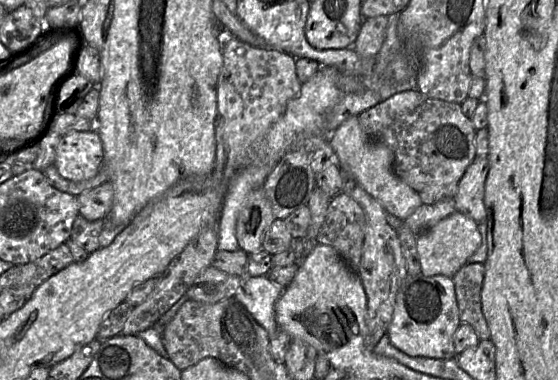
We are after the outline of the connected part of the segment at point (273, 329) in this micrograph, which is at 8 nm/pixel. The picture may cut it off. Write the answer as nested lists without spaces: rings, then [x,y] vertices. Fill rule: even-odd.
[[[244,275],[242,284],[234,298],[242,303],[255,321],[264,328],[271,340],[278,332],[275,303],[284,288],[272,281],[268,275]]]

